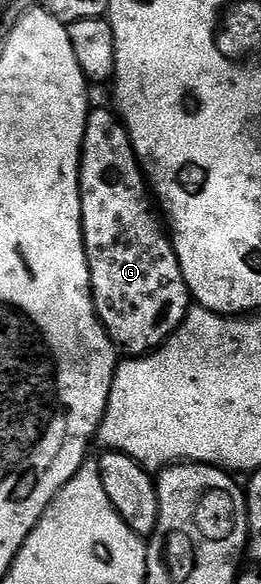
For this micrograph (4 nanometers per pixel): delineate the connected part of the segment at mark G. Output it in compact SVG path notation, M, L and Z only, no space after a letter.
M110 108L90 110L85 122L81 146L81 232L85 238L93 304L106 333L122 352L130 351L130 356L140 357L156 351L181 327L191 306L191 296L170 232L155 206L129 134Z

